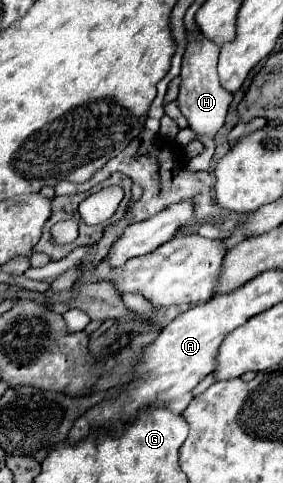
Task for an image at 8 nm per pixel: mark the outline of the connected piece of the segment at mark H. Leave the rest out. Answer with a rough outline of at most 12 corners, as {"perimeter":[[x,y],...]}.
{"perimeter":[[187,33],[177,101],[197,135],[223,127],[233,93],[219,47]]}

